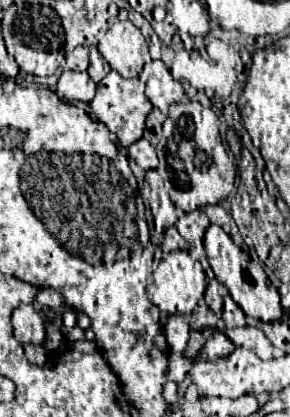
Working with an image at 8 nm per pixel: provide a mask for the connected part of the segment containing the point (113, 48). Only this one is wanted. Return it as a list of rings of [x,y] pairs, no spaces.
[[[118,20],[98,42],[98,52],[122,78],[136,78],[144,66],[142,46],[140,30],[130,20]]]

